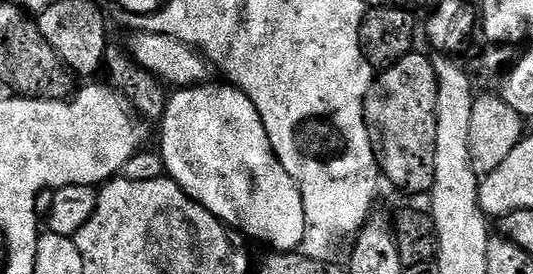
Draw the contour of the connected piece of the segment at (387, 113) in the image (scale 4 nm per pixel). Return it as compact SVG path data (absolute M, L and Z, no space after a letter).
M411 52L394 65L385 67L375 77L364 104L364 116L368 124L368 136L372 140L379 171L383 175L402 174L402 190L406 194L429 195L434 188L436 164L436 68L429 57Z

